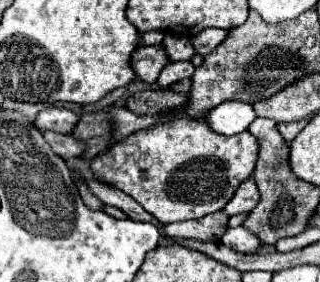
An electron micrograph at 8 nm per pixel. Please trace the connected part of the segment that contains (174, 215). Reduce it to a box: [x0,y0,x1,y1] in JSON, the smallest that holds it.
[91,118,259,224]

